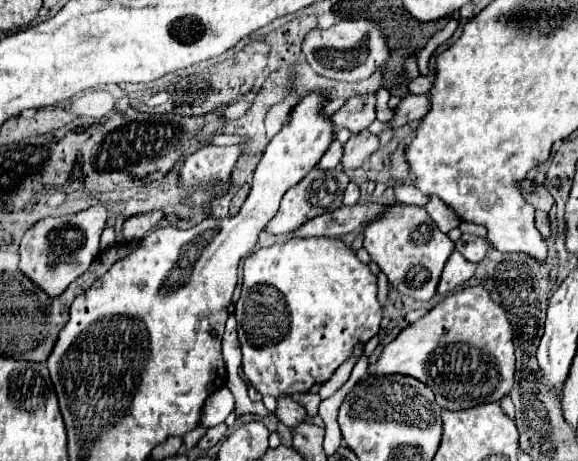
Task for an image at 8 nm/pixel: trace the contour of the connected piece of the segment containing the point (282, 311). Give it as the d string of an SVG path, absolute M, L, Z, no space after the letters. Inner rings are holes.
M288 238L284 242L278 242L270 248L260 248L254 254L250 254L244 262L244 284L242 284L242 294L234 306L234 316L238 320L238 338L242 346L242 372L246 380L262 394L262 396L282 396L282 394L296 394L296 392L308 392L314 384L324 384L326 380L332 378L336 368L344 364L352 352L354 346L366 344L370 338L374 338L380 330L382 322L382 306L378 302L378 286L376 286L376 274L358 260L356 252L348 248L342 240L338 238Z

